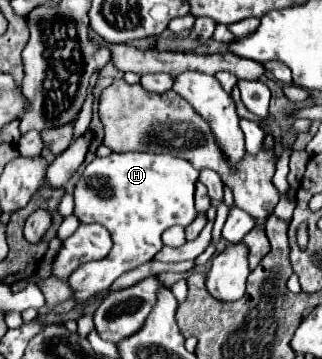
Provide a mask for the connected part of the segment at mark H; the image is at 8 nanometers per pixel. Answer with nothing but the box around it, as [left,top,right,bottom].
[68,152,198,304]

